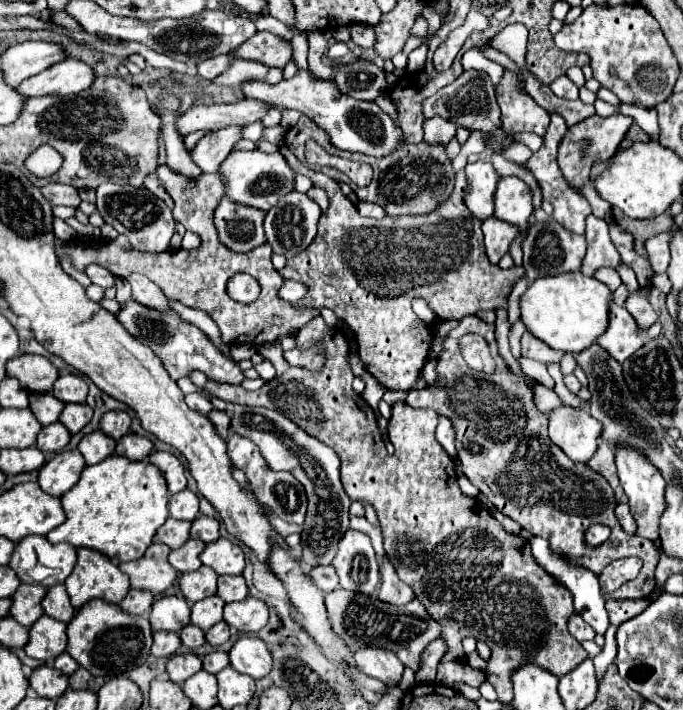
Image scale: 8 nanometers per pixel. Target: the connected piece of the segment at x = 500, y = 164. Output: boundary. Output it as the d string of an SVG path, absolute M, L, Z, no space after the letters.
M499 154L492 155L491 163L501 177L517 176L526 182L532 192L532 203L534 210L542 205L541 189L530 171L522 168L515 162L506 160Z

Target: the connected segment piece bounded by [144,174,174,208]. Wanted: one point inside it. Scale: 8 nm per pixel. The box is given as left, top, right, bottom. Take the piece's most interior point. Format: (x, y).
(152, 183)

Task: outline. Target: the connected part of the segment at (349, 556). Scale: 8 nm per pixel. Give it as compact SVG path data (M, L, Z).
M348 528L338 544L338 554L332 562L340 576L340 586L352 592L374 594L378 584L378 563L368 534Z

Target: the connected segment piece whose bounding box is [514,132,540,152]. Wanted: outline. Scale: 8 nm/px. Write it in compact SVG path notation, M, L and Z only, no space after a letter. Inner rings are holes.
M522 132L522 134L516 134L516 136L514 136L514 140L518 140L518 142L526 144L532 152L536 152L536 150L540 148L540 138L538 138L536 134L526 134L526 132Z

